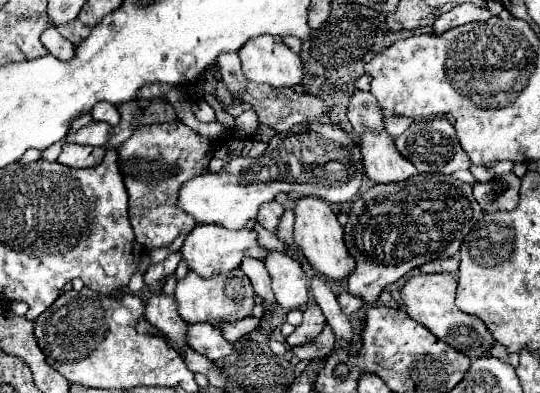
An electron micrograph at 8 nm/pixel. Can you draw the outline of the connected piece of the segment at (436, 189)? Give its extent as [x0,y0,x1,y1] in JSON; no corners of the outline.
[345,174,483,306]

